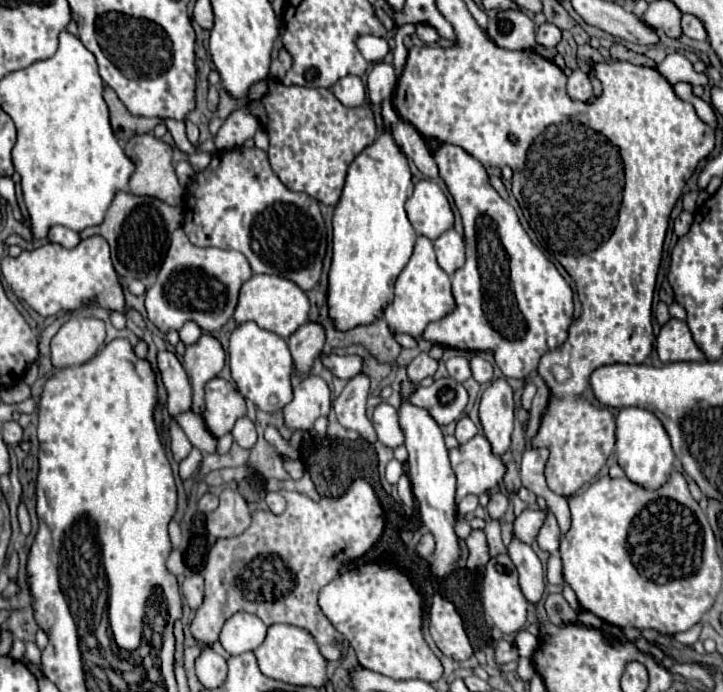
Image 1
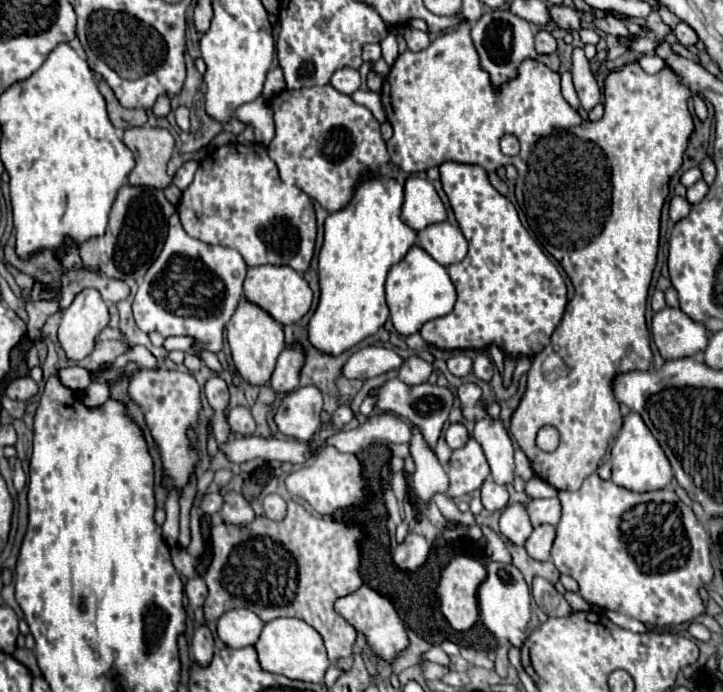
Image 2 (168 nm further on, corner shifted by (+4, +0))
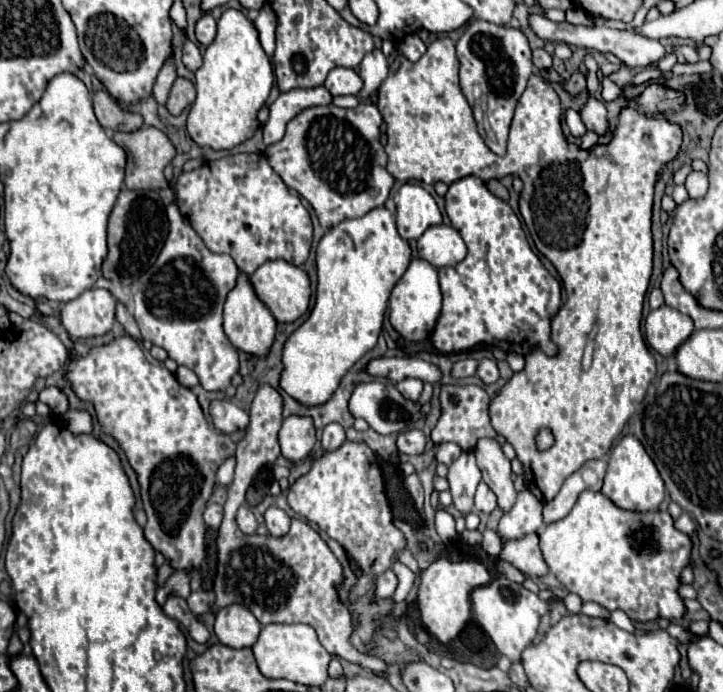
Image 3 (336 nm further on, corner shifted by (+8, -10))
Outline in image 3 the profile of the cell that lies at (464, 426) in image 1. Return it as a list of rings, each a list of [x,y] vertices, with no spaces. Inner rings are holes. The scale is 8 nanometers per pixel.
[[[442,443],[436,449],[436,461],[444,463],[444,465],[450,465],[460,453],[462,453],[462,449],[456,443]]]

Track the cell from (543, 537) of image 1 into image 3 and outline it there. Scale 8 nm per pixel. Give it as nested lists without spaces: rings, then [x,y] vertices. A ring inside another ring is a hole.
[[[530,533],[520,539],[510,539],[500,551],[500,559],[512,563],[520,573],[532,579],[540,579],[548,573],[548,565],[538,547],[538,535]]]

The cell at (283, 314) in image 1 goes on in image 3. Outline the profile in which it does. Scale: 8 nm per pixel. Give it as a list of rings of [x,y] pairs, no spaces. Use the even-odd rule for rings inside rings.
[[[274,259],[274,261],[266,261],[264,265],[260,265],[252,277],[250,277],[256,295],[262,299],[262,303],[272,311],[272,315],[276,317],[276,321],[280,323],[292,323],[296,321],[300,315],[306,313],[308,303],[310,303],[310,279],[308,273],[302,267],[296,267],[292,263],[286,263],[284,259]]]

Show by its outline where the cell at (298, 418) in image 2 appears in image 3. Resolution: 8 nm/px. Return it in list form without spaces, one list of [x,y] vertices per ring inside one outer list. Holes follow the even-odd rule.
[[[286,417],[280,433],[278,433],[278,443],[282,449],[282,455],[296,463],[304,457],[308,457],[308,453],[312,451],[314,443],[316,443],[316,433],[314,433],[314,425],[310,417]]]

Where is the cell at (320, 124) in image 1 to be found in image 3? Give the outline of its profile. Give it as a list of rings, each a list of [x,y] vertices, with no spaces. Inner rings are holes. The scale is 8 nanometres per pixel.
[[[362,101],[354,109],[308,107],[286,125],[282,141],[266,147],[266,159],[282,181],[314,207],[320,225],[330,229],[344,219],[362,217],[370,209],[382,207],[390,195],[394,177],[386,171],[380,125],[382,115],[370,101]]]

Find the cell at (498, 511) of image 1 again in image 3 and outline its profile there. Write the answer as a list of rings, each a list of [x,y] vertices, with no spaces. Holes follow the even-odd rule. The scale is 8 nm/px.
[[[482,481],[476,489],[476,511],[482,513],[490,513],[496,509],[496,495],[492,493],[492,489]]]

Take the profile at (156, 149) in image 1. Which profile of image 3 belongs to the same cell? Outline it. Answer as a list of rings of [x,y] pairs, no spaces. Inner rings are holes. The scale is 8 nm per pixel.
[[[140,127],[138,131],[132,133],[114,133],[116,145],[124,147],[128,161],[126,161],[126,187],[128,189],[164,189],[168,187],[168,181],[164,179],[164,167],[174,159],[176,147],[172,141],[156,127]]]

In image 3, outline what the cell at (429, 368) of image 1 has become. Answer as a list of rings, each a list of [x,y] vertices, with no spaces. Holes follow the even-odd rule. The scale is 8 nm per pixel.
[[[404,379],[396,385],[396,389],[410,401],[418,401],[420,393],[422,393],[422,381],[420,379]]]

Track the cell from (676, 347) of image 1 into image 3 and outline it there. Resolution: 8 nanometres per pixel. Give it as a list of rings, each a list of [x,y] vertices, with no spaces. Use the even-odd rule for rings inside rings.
[[[670,305],[652,309],[646,317],[646,341],[664,357],[672,357],[678,345],[684,343],[692,331],[692,319]]]

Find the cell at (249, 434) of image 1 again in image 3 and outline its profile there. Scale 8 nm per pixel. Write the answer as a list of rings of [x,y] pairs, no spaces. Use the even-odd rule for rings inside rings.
[[[212,401],[210,417],[212,417],[214,427],[222,433],[242,431],[248,425],[248,413],[244,413],[240,407],[236,407],[230,401]]]

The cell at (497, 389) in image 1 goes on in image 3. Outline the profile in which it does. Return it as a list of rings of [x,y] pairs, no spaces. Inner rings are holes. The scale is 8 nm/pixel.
[[[480,439],[478,447],[474,449],[478,467],[482,471],[484,483],[496,493],[498,497],[498,509],[504,513],[512,509],[516,503],[516,489],[512,483],[512,471],[510,461],[504,457],[498,441],[494,439]]]

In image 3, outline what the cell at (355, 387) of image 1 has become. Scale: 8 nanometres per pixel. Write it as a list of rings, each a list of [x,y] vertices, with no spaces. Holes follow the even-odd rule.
[[[330,423],[330,425],[324,427],[324,433],[322,433],[322,449],[324,449],[326,453],[342,447],[344,441],[346,441],[346,431],[344,431],[342,425]]]

